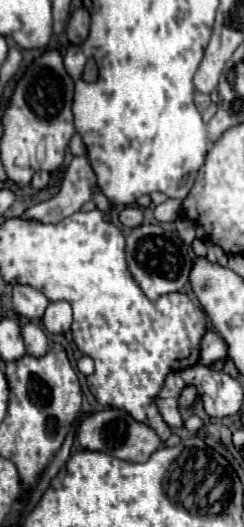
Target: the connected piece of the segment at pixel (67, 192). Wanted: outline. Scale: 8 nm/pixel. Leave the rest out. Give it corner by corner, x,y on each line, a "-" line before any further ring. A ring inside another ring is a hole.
73,157
59,193
49,201
29,207
21,215
21,219
41,221
41,223
63,221
65,217
79,211
81,205
91,201
93,185
95,185
95,173
89,161
85,157

